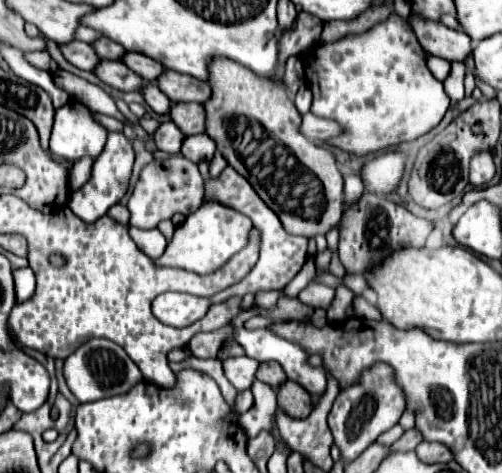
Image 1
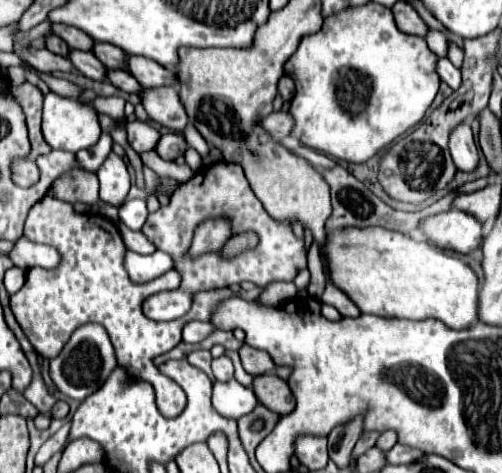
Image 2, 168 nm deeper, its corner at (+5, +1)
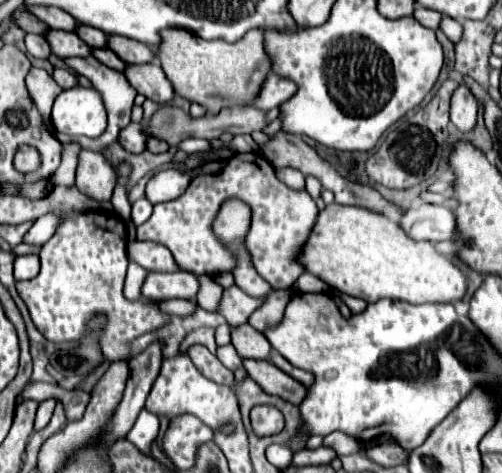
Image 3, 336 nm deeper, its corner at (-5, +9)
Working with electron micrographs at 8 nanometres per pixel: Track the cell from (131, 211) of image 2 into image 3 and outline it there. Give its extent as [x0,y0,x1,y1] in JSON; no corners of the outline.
[132,199,152,225]

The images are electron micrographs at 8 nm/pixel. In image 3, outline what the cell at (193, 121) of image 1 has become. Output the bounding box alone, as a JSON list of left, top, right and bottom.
[124,65,176,105]

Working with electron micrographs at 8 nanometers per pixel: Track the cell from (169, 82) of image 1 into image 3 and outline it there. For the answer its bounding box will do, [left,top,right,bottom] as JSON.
[108,35,156,65]

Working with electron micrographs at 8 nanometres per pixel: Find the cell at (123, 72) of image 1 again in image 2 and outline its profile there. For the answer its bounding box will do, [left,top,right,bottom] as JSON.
[68,49,106,81]

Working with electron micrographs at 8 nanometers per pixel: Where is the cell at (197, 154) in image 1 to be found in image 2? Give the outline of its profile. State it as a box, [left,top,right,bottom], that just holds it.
[156,133,186,161]

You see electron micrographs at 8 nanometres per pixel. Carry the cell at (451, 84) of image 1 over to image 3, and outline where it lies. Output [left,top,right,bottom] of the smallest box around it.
[414,5,442,31]

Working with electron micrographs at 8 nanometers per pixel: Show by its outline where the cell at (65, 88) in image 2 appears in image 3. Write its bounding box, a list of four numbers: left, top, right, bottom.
[24,35,52,59]

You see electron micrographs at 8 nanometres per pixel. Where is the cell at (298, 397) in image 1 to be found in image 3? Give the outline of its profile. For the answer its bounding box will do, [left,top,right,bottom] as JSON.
[244,359,306,405]

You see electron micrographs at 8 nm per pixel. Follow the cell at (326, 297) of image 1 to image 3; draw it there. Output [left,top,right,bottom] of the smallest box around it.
[218,285,268,327]

